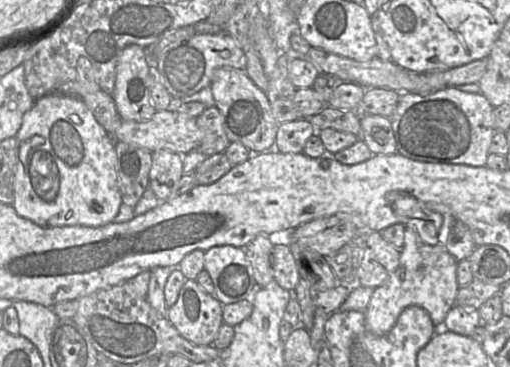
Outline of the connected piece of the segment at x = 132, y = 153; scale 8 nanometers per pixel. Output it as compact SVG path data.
M115 141L116 171L122 203L134 208L149 187L152 152Z

